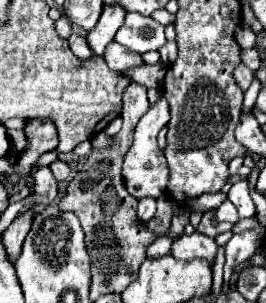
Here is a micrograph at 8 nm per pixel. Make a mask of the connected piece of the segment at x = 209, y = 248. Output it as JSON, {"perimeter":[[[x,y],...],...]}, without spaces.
{"perimeter":[[[195,230],[193,234],[189,234],[189,236],[183,234],[179,240],[175,240],[173,246],[171,246],[171,254],[177,260],[203,258],[213,266],[215,258],[217,258],[217,242]]]}

